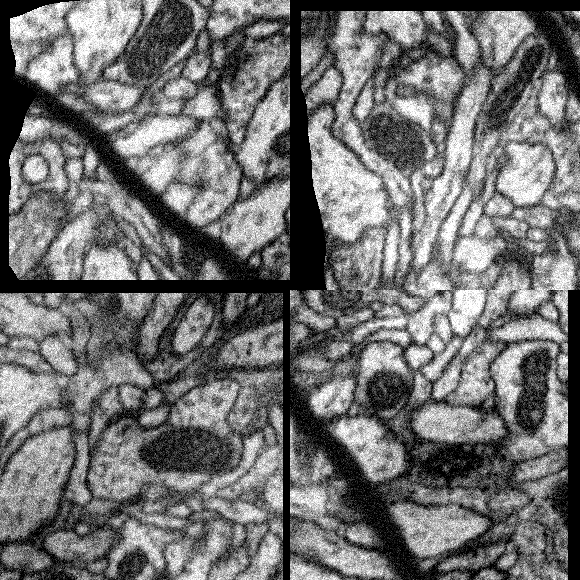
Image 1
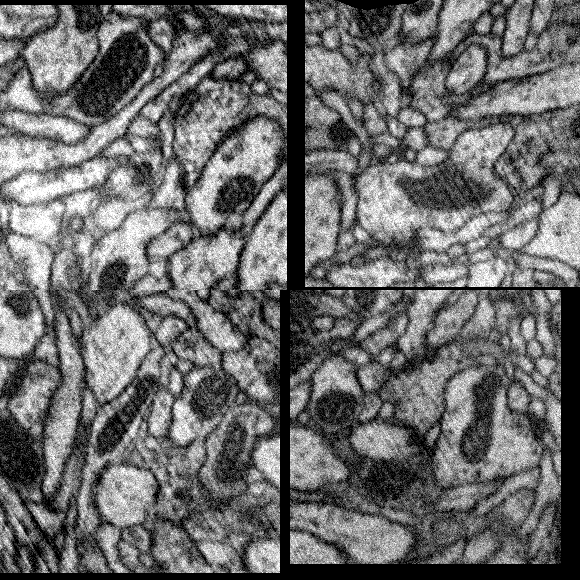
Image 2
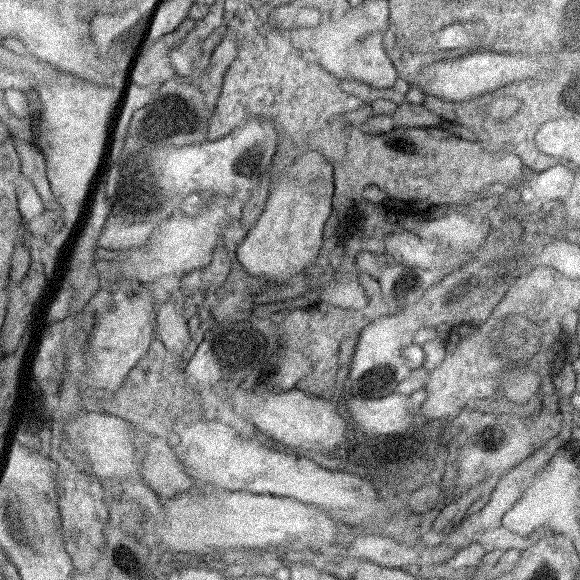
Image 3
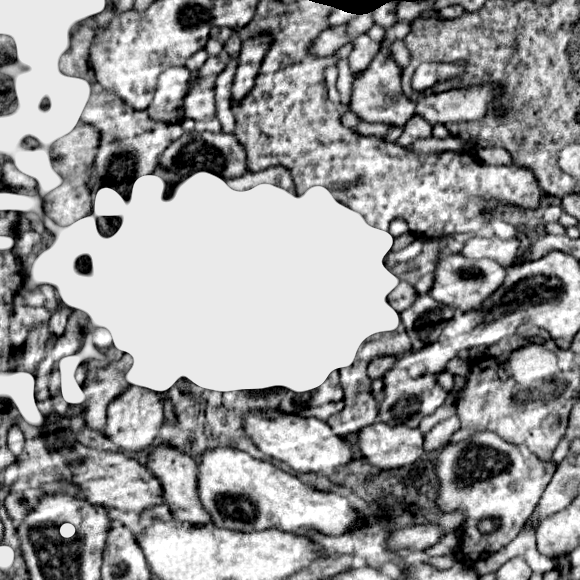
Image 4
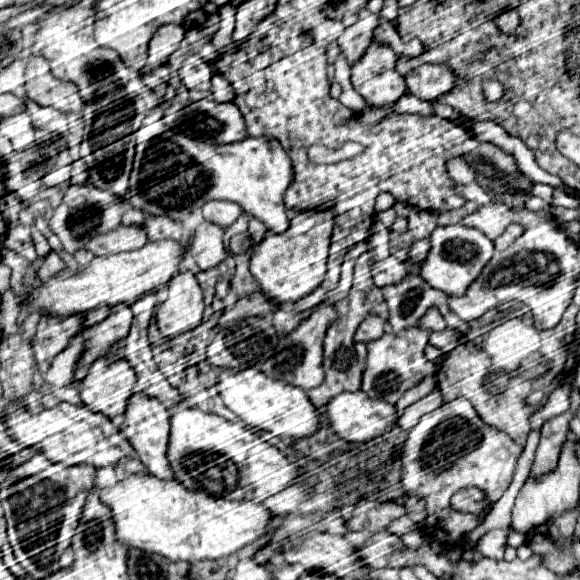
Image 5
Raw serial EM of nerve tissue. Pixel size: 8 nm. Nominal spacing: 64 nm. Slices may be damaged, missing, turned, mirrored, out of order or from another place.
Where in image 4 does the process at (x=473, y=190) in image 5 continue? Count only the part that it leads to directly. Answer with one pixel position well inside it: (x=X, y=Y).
(x=501, y=228)

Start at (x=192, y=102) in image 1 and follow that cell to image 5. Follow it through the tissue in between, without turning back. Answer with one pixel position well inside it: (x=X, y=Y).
(x=169, y=38)

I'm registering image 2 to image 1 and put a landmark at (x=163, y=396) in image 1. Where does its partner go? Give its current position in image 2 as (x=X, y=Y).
(x=437, y=135)

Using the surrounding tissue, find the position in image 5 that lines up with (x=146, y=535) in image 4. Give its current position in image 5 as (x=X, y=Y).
(x=121, y=496)

